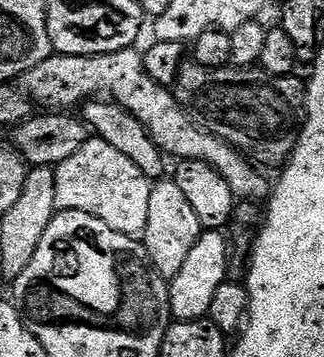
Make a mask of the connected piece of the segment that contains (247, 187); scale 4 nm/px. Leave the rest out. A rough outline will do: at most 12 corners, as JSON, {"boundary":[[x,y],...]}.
{"boundary":[[139,49],[53,53],[22,75],[37,107],[97,96],[131,111],[165,155],[222,172],[237,199],[270,182],[197,125]]}

